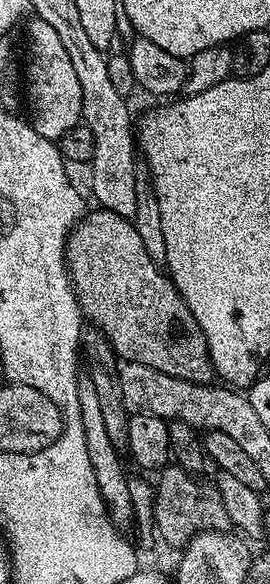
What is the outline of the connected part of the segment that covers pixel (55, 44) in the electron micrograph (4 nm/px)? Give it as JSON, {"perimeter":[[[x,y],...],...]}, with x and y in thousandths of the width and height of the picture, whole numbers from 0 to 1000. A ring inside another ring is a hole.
{"perimeter":[[[144,31],[100,36],[104,50],[89,62],[104,67],[104,116],[96,110],[96,171],[119,190],[111,211],[133,221],[133,231],[170,243],[219,241],[244,223],[259,223],[304,205],[304,147],[289,147],[289,134],[274,113],[244,92],[244,79],[215,67],[215,58],[174,39]]]}

